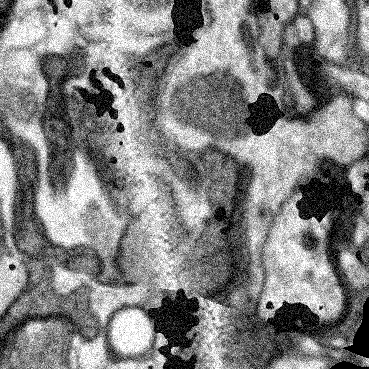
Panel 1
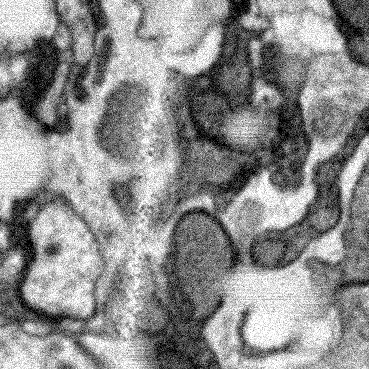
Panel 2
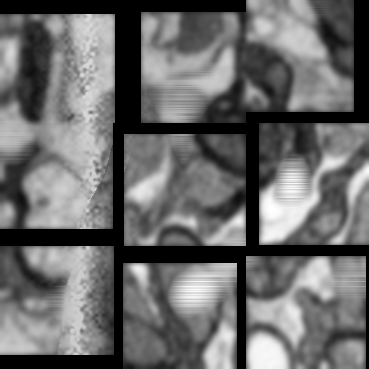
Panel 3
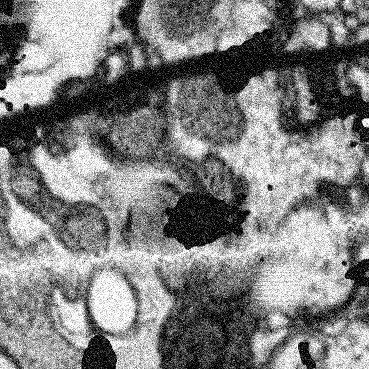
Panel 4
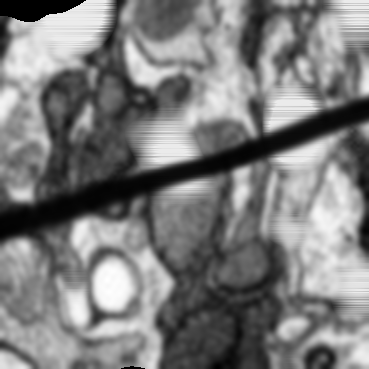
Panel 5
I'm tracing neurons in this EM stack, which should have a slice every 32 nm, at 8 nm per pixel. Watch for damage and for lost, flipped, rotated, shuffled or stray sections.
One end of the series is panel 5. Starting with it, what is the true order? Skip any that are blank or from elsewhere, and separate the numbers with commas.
5, 3, 2, 1, 4

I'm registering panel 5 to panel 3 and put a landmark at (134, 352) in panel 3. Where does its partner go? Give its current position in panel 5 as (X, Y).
(251, 272)

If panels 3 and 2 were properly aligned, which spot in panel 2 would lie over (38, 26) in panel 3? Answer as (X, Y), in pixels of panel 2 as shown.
(49, 44)

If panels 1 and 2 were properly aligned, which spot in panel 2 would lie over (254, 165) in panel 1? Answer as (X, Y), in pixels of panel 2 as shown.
(110, 186)

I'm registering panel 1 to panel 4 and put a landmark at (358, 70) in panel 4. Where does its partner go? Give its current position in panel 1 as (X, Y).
(342, 73)

